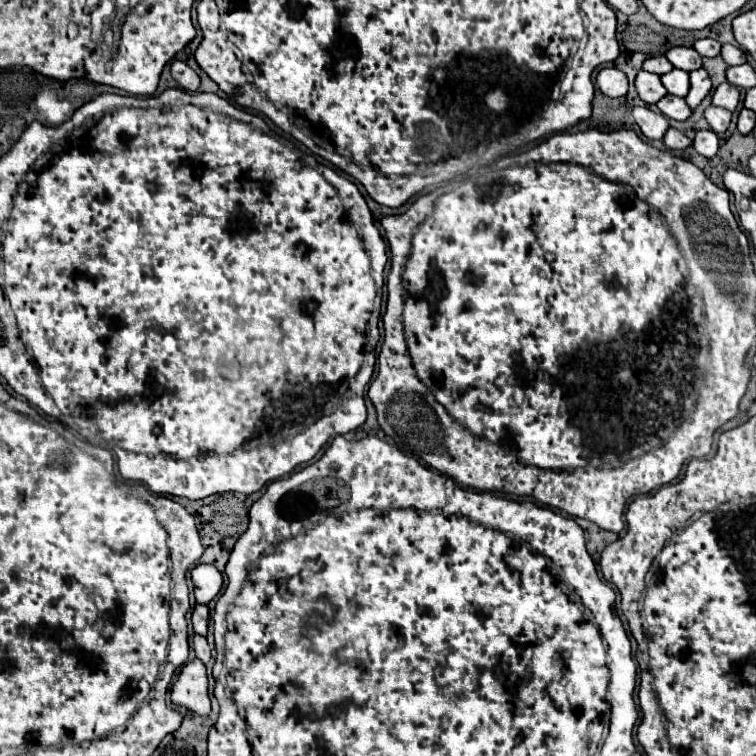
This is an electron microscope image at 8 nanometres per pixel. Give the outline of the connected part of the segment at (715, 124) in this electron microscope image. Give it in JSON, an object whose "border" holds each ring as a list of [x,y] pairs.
{"border":[[[711,105],[711,107],[705,111],[705,119],[707,119],[707,123],[711,125],[711,129],[713,129],[715,133],[725,133],[727,127],[729,127],[729,123],[731,123],[731,111]]]}

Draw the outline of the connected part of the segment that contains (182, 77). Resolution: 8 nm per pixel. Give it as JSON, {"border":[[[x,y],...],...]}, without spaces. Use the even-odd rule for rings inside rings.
{"border":[[[175,59],[171,63],[171,75],[183,89],[187,89],[187,91],[197,91],[199,89],[199,75],[185,61]]]}

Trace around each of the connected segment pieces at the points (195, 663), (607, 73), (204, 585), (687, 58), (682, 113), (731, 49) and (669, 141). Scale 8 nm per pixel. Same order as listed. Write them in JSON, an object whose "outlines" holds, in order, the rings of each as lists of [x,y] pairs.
{"outlines":[[[[199,659],[187,661],[183,665],[179,679],[173,685],[171,701],[197,715],[209,715],[211,701],[207,691],[207,675],[205,675],[205,665]]],[[[615,67],[601,69],[597,75],[597,85],[599,85],[601,93],[605,93],[607,97],[623,97],[623,95],[627,95],[627,89],[629,89],[629,81],[627,81],[625,73]]],[[[197,565],[191,571],[191,579],[195,585],[195,599],[197,603],[203,605],[213,601],[223,585],[223,575],[215,567],[207,567],[207,565]]],[[[673,47],[665,53],[665,57],[673,63],[673,67],[683,71],[693,71],[701,67],[701,55],[693,47]]],[[[665,95],[659,103],[657,103],[659,111],[669,117],[669,119],[675,119],[675,121],[687,121],[691,117],[691,107],[687,107],[685,99],[681,97],[675,97],[675,95]]],[[[723,45],[721,57],[723,57],[723,61],[727,65],[743,65],[743,63],[747,63],[747,57],[745,57],[743,49],[739,49],[735,45]]],[[[669,129],[663,143],[667,145],[667,149],[687,149],[691,145],[691,139],[677,129]]]]}

